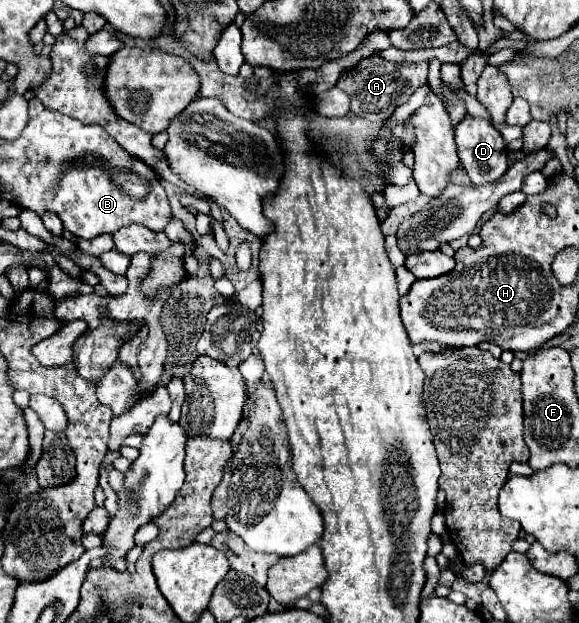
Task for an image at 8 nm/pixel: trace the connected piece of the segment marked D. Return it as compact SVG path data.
M467 115L467 119L463 119L463 123L459 123L459 127L455 129L455 143L457 143L461 167L467 171L467 175L471 177L471 183L475 187L497 181L509 167L507 145L503 141L501 133L487 119L475 119L475 117Z

